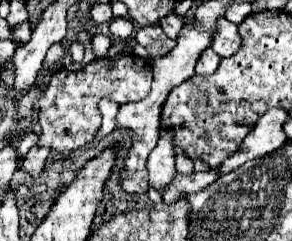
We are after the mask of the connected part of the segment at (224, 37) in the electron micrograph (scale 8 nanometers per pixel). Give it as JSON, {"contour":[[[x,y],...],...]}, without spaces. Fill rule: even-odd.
{"contour":[[[226,18],[218,20],[218,34],[214,34],[212,48],[222,58],[230,58],[232,54],[236,54],[242,48],[242,38],[238,32],[238,26],[228,22]]]}

